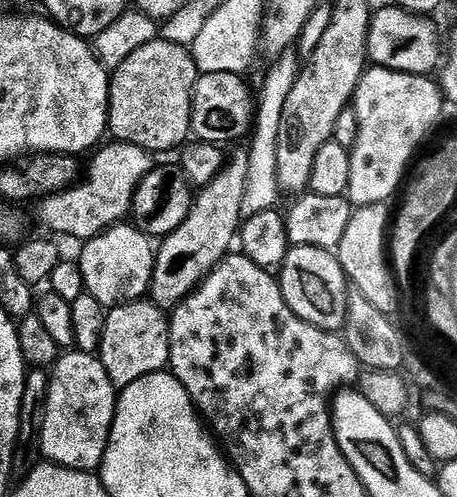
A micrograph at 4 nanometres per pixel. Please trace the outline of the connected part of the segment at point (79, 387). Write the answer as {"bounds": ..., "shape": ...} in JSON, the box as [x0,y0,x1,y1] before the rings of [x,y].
{"bounds":[38,351,117,470],"shape":[[[68,351],[57,357],[48,378],[48,400],[44,402],[44,420],[40,422],[38,438],[39,452],[44,452],[53,465],[99,470],[104,462],[117,400],[117,386],[112,384],[99,356]]]}

